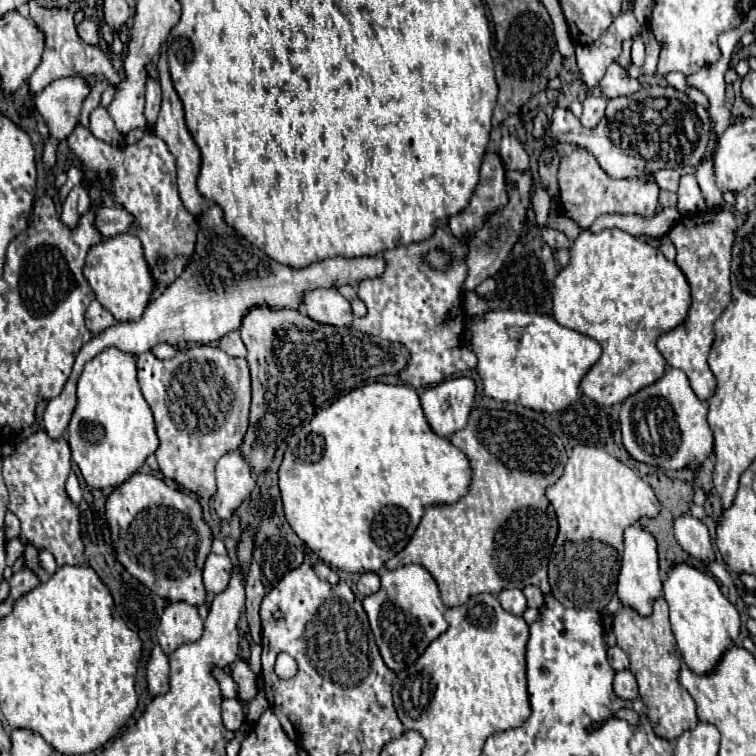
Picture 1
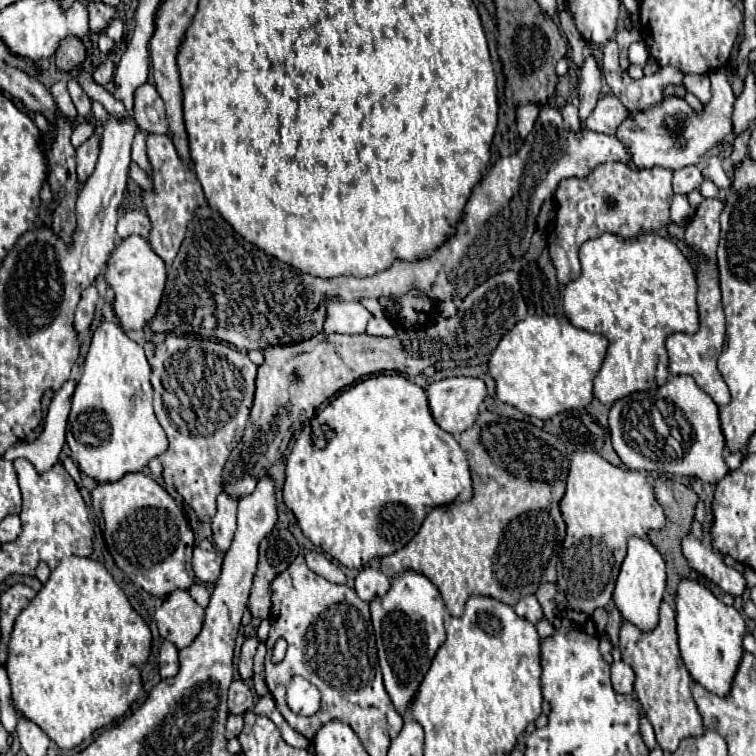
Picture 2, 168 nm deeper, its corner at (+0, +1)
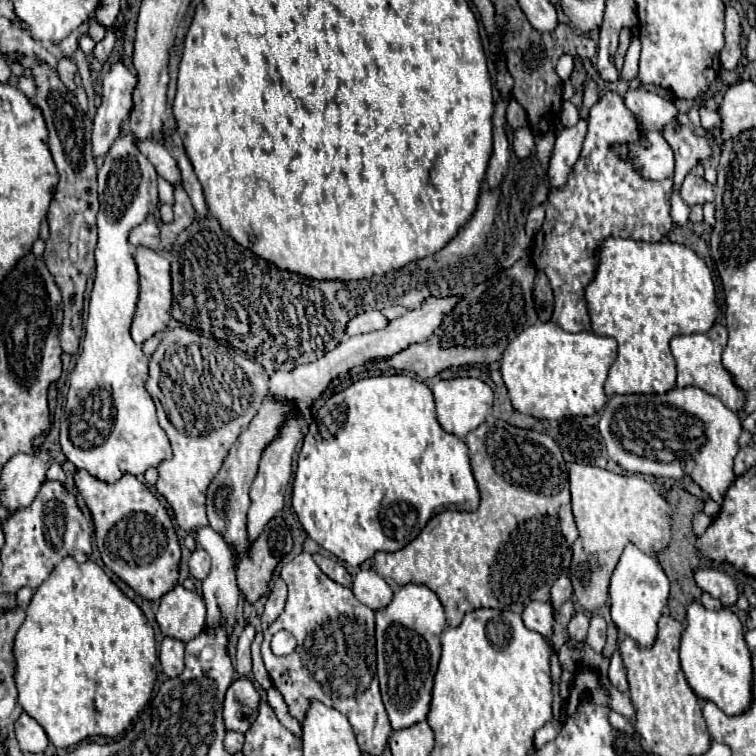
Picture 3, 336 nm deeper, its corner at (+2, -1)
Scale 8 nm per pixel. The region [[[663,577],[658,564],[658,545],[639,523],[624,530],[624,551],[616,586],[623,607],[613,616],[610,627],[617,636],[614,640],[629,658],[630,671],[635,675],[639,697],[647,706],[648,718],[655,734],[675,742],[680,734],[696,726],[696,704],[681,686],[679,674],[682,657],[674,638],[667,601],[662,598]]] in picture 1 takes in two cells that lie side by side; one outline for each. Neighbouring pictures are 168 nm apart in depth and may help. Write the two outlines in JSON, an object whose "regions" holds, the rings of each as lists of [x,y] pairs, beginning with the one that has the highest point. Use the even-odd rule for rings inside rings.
{"regions":[[[[639,523],[628,526],[624,530],[624,551],[621,559],[619,577],[616,586],[618,596],[623,606],[628,606],[643,617],[651,615],[655,600],[662,597],[663,577],[658,564],[658,545]]],[[[662,597],[655,600],[652,613],[647,617],[640,616],[628,606],[623,606],[613,616],[610,627],[612,626],[617,636],[614,643],[629,658],[630,671],[637,680],[638,698],[647,706],[648,718],[655,734],[659,738],[675,742],[680,734],[696,726],[698,717],[695,701],[679,682],[683,661],[672,632],[667,601]]]]}

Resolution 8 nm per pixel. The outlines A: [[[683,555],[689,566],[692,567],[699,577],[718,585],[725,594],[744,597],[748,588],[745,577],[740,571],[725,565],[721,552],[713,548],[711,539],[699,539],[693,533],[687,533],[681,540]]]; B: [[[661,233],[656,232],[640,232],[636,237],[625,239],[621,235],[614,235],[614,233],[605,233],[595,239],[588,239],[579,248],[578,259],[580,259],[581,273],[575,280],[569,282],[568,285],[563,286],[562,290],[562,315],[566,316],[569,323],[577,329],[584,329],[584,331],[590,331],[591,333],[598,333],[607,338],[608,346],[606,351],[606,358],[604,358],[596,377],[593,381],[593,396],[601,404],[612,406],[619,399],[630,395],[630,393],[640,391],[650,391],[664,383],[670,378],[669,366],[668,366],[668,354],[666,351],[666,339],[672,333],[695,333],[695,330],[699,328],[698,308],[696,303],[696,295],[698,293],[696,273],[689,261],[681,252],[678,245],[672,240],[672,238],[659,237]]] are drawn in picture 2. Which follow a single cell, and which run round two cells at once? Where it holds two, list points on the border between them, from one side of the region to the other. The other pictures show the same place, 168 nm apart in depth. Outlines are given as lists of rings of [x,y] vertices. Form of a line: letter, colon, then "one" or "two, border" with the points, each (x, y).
A: one
B: one

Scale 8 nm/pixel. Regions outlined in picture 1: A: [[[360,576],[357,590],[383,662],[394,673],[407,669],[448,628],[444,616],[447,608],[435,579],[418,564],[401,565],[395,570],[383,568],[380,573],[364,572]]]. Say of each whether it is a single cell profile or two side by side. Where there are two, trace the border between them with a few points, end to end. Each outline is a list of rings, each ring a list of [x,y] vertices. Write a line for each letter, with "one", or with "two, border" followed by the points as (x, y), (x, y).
A: two, border (380, 573), (378, 589), (361, 597)

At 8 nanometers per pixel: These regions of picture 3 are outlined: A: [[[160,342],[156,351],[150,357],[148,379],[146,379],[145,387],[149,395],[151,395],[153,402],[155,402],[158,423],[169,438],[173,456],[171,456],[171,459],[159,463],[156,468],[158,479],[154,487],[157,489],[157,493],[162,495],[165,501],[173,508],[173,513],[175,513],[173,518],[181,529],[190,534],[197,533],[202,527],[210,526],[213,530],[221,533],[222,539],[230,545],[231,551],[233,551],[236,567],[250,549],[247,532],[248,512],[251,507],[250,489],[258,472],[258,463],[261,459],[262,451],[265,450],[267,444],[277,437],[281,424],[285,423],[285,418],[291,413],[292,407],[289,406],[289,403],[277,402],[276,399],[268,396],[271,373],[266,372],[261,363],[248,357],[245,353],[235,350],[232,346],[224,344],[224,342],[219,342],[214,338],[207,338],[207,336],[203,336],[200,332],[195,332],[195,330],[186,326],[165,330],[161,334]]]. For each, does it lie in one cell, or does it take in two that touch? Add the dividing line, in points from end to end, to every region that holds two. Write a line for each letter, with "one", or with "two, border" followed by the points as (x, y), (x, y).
A: two, border (267, 395), (252, 419), (229, 447), (220, 469), (206, 489), (205, 512), (208, 525)

